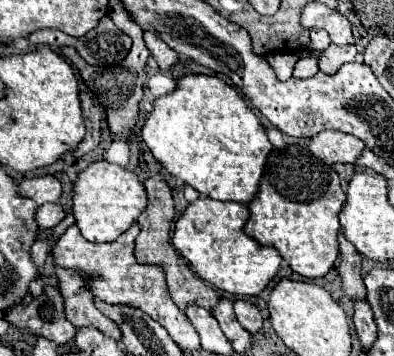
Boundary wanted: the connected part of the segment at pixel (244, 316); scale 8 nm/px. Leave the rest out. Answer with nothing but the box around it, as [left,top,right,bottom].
[234,299,264,333]

